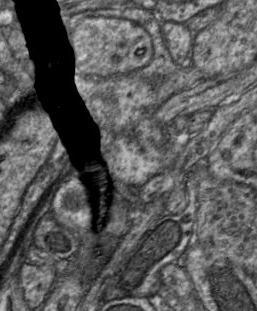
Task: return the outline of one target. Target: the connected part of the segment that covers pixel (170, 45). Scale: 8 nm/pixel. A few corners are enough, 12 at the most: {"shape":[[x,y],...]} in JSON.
{"shape":[[162,21],[160,31],[178,66],[188,62],[193,33]]}

